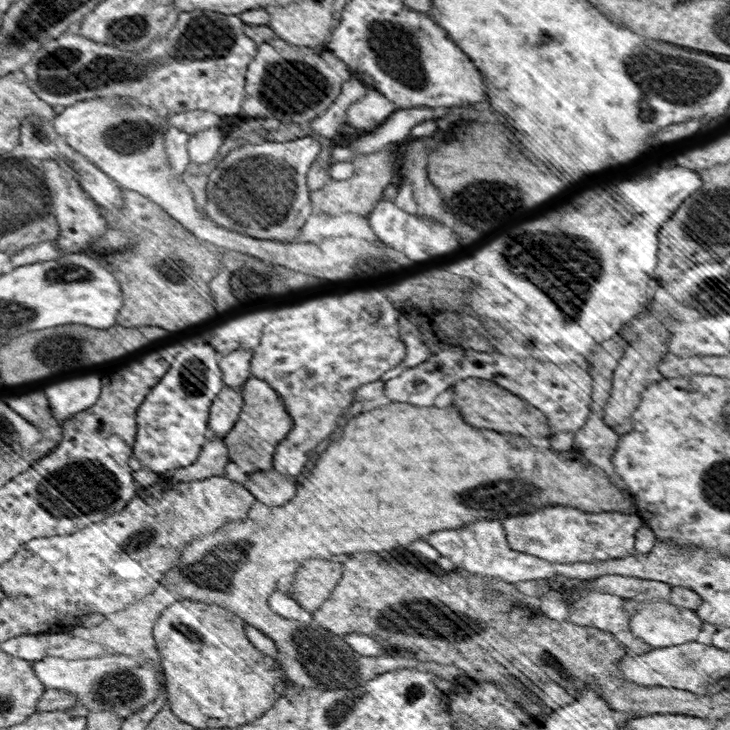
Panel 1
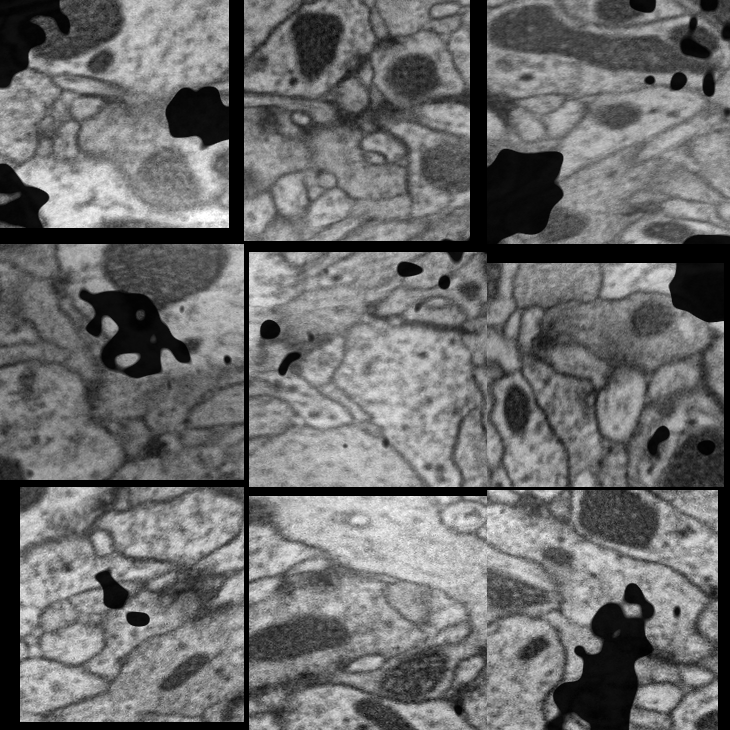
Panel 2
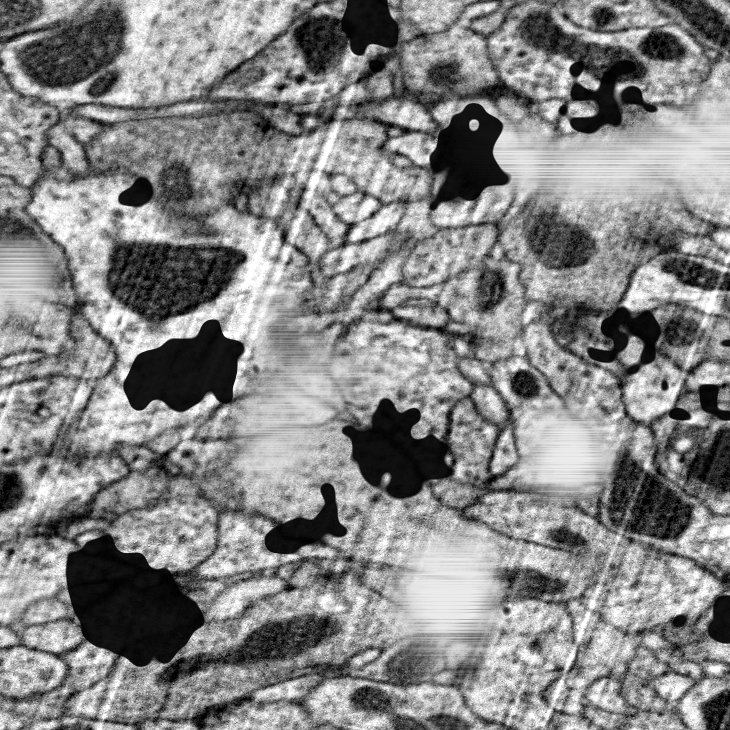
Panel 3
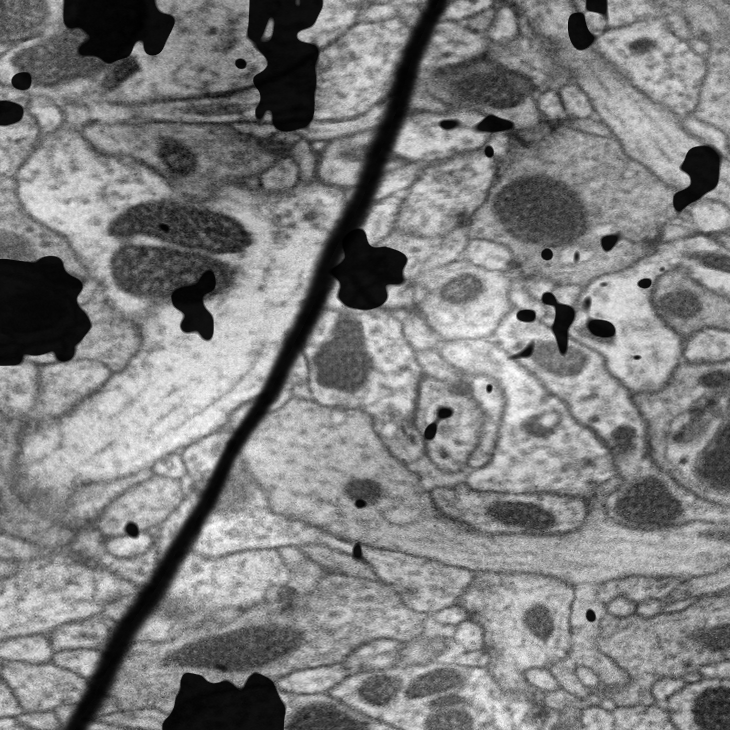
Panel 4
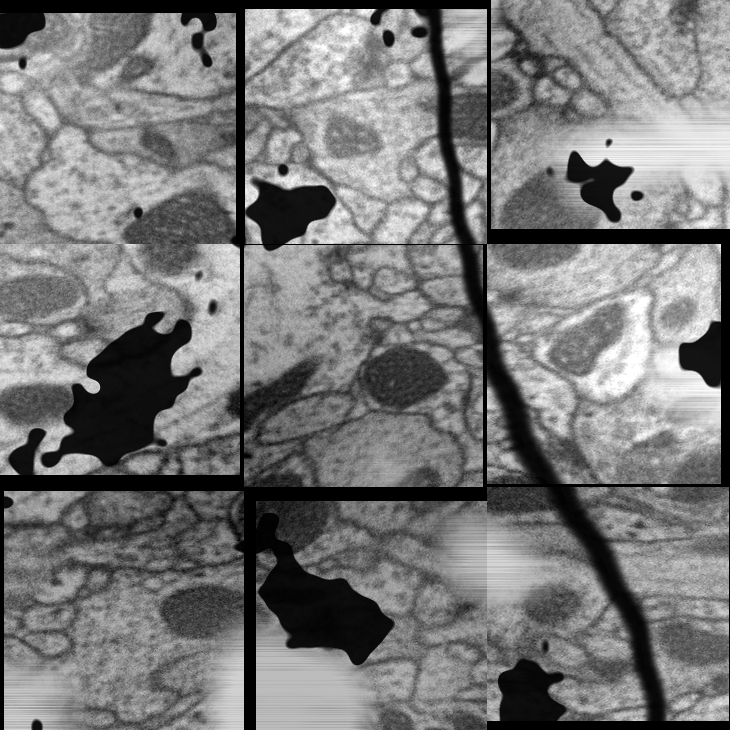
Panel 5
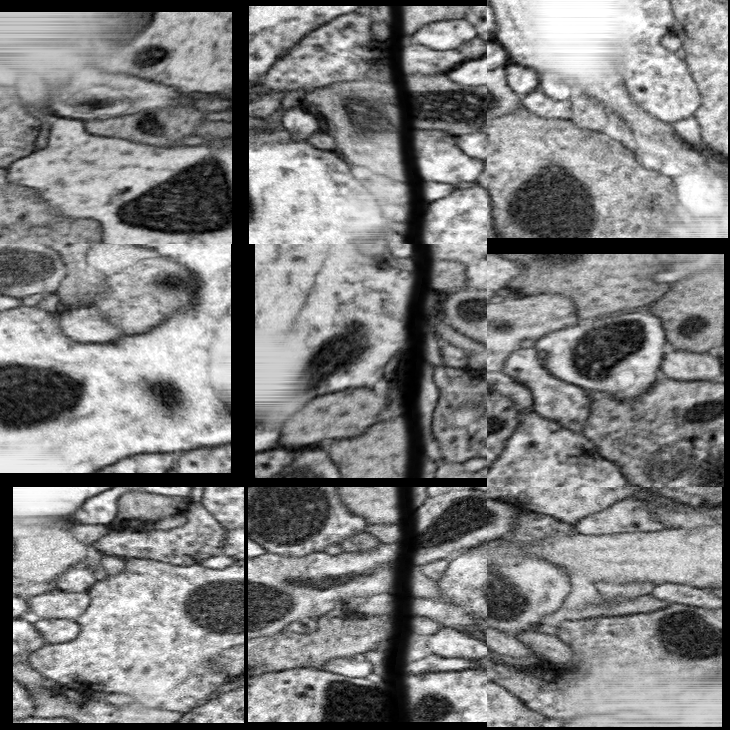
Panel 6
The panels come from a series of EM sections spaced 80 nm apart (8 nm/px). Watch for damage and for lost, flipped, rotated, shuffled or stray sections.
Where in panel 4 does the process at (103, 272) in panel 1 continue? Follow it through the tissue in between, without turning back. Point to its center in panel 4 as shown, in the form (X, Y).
(641, 349)

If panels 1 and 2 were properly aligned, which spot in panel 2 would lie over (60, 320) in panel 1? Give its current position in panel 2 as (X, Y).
(648, 289)

